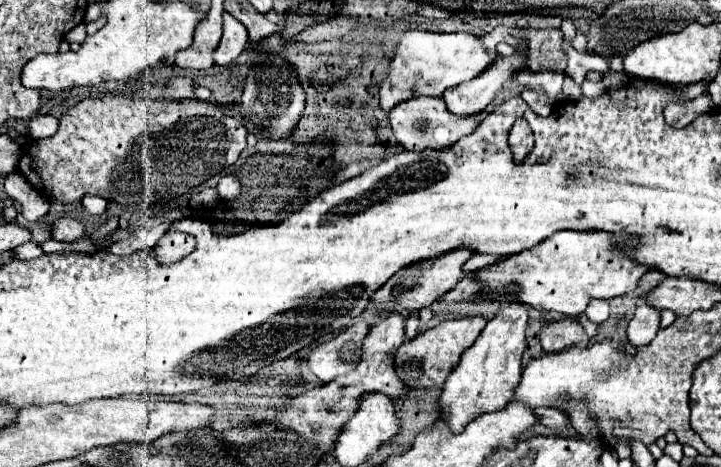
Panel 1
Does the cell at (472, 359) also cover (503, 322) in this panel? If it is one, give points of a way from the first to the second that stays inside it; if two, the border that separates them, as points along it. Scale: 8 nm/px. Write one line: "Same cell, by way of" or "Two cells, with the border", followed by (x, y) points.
Same cell, by way of (486, 339)

